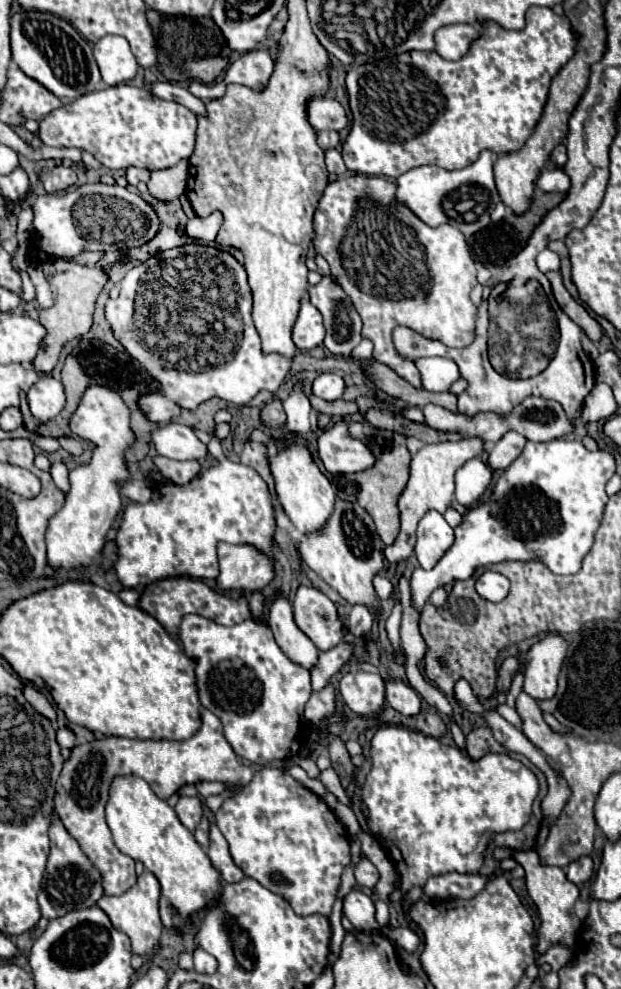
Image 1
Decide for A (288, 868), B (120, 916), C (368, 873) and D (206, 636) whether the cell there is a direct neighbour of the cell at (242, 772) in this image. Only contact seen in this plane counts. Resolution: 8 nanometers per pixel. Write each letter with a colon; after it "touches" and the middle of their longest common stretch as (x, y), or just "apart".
A: touches (249, 781)
B: touches (125, 891)
C: apart
D: touches (226, 739)

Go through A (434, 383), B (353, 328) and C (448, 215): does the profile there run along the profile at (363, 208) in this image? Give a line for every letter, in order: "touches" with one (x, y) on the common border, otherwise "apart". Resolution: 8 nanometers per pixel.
A: touches (419, 373)
B: touches (352, 303)
C: touches (421, 219)

